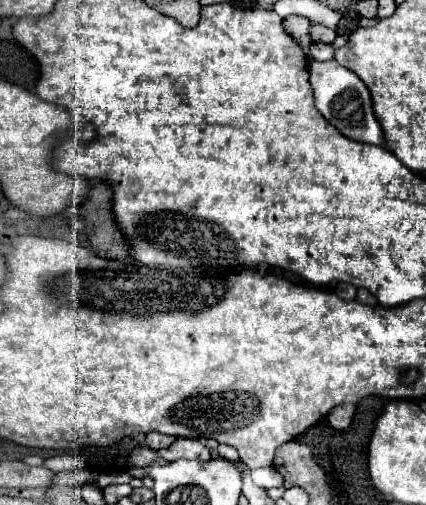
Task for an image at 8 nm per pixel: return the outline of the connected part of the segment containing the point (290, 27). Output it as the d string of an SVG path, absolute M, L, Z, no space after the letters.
M290 16L284 20L284 28L286 32L302 46L302 50L306 52L308 56L308 62L312 62L312 54L310 54L310 46L314 44L312 36L310 36L310 22L306 22L304 18L298 18L298 16Z

